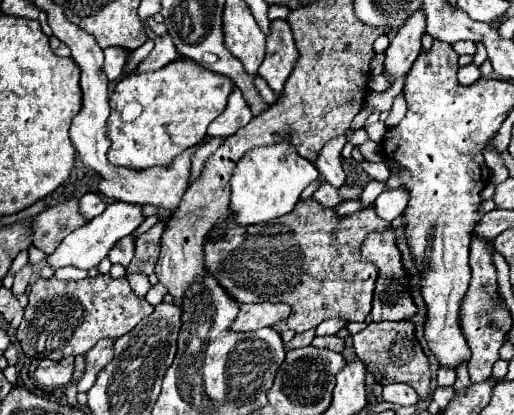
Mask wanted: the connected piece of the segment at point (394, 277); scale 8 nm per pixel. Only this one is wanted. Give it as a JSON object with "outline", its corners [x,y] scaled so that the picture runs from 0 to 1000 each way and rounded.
{"outline":[[[763,554],[751,559],[724,559],[712,583],[704,588],[704,612],[712,627],[728,631],[739,651],[739,665],[732,675],[728,699],[728,728],[724,728],[724,776],[747,776],[747,771],[790,771],[794,761],[809,757],[809,737],[798,718],[794,694],[794,665],[786,660],[786,646],[778,636],[778,607],[770,598],[770,583],[763,573]]]}

